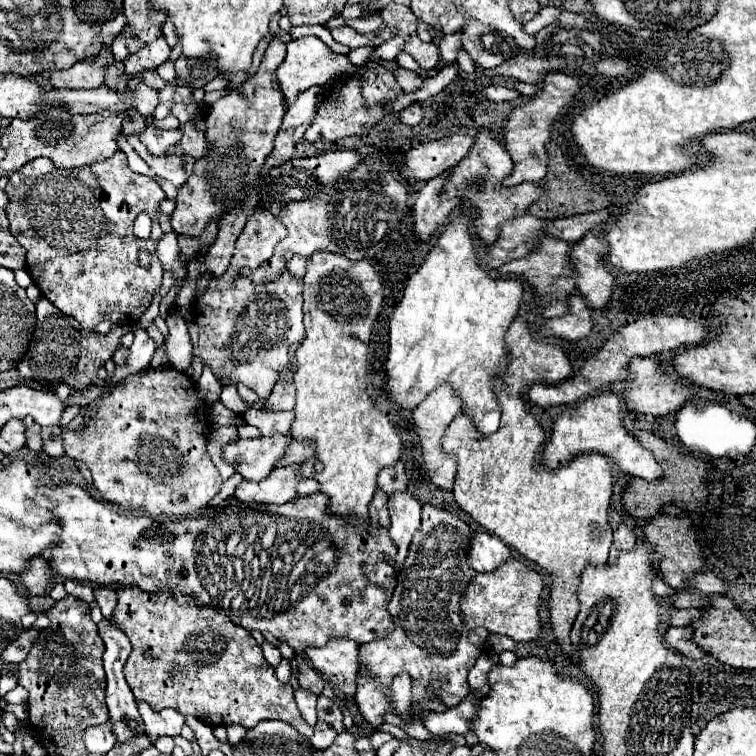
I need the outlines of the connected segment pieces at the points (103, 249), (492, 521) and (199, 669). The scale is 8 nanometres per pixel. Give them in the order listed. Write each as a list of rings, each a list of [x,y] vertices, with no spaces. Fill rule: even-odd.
[[[117,151],[107,161],[69,171],[53,167],[45,157],[37,157],[9,175],[5,195],[9,199],[5,211],[11,223],[11,235],[27,249],[27,271],[47,301],[51,301],[65,315],[77,319],[81,327],[89,331],[101,321],[111,321],[113,325],[121,327],[135,327],[139,323],[163,279],[163,269],[155,249],[157,239],[161,237],[161,227],[157,221],[159,201],[165,199],[165,193],[155,179],[133,173],[123,151]],[[37,175],[73,175],[73,179],[81,179],[81,183],[89,187],[89,195],[97,199],[97,207],[101,207],[101,215],[105,215],[105,235],[101,235],[101,239],[97,239],[89,251],[53,247],[49,239],[41,239],[41,235],[37,235],[37,227],[33,227],[33,219],[29,219],[29,211],[25,211],[25,203],[29,203],[29,187],[37,183]],[[139,213],[147,213],[153,221],[149,239],[139,239],[133,235],[133,221]],[[141,249],[147,249],[155,257],[155,263],[151,263],[153,267],[141,267]]]
[[[517,317],[507,335],[509,365],[501,375],[505,389],[497,393],[501,403],[501,427],[489,437],[475,439],[475,427],[469,417],[457,415],[443,435],[443,451],[457,459],[457,475],[453,485],[455,503],[469,513],[489,533],[497,535],[505,545],[525,559],[537,563],[551,577],[549,591],[549,625],[555,641],[567,653],[569,627],[577,615],[577,583],[587,565],[607,563],[613,541],[607,511],[611,501],[613,475],[605,457],[597,453],[577,455],[559,469],[547,469],[539,463],[541,445],[545,443],[543,427],[525,411],[523,395],[533,383],[565,381],[571,363],[565,353],[535,333]]]
[[[129,585],[121,587],[117,595],[119,601],[111,623],[125,631],[131,641],[133,651],[125,663],[125,679],[137,701],[145,701],[153,711],[167,707],[177,709],[179,713],[193,715],[211,727],[239,723],[251,729],[263,719],[281,719],[297,727],[307,739],[313,735],[313,727],[309,727],[297,711],[293,687],[277,681],[275,671],[265,661],[257,641],[243,627],[233,625],[227,615],[221,615],[211,607],[199,607],[195,601],[185,601],[183,593],[145,593],[137,585]]]

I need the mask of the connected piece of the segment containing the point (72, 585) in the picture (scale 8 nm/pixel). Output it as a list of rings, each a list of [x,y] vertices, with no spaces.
[[[69,579],[69,581],[65,581],[65,589],[67,589],[69,595],[79,597],[79,599],[83,599],[85,603],[91,603],[91,601],[95,599],[95,597],[93,597],[93,587],[91,587],[89,583],[81,583],[81,581]]]

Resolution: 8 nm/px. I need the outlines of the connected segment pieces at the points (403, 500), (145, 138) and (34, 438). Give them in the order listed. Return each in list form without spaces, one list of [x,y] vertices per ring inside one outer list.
[[[401,491],[389,497],[389,537],[393,545],[397,547],[397,557],[395,557],[395,571],[399,573],[403,569],[403,561],[407,559],[411,539],[415,531],[419,529],[421,521],[421,503],[409,493]]]
[[[157,125],[145,127],[143,133],[139,133],[139,141],[153,153],[153,155],[165,155],[165,149],[181,139],[181,129],[165,131]]]
[[[33,423],[27,431],[25,431],[25,437],[27,437],[27,443],[25,447],[31,449],[31,451],[41,451],[41,427],[37,427],[37,423]]]

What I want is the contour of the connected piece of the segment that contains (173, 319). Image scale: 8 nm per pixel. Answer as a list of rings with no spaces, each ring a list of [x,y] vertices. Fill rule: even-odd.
[[[173,309],[169,313],[167,327],[169,327],[169,335],[167,335],[167,341],[165,341],[165,351],[167,351],[169,363],[177,371],[185,371],[191,365],[193,353],[191,353],[191,339],[189,339],[189,333],[187,333],[185,319],[181,317],[181,313],[177,309]]]

